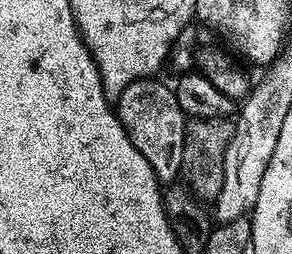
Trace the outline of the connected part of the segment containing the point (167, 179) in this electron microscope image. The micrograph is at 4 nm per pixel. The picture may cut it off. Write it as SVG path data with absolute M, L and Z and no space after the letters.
M158 78L136 80L116 101L118 120L124 126L132 146L148 158L148 166L163 185L169 186L179 179L182 170L182 151L188 117L180 110L180 102L168 83L161 84Z

